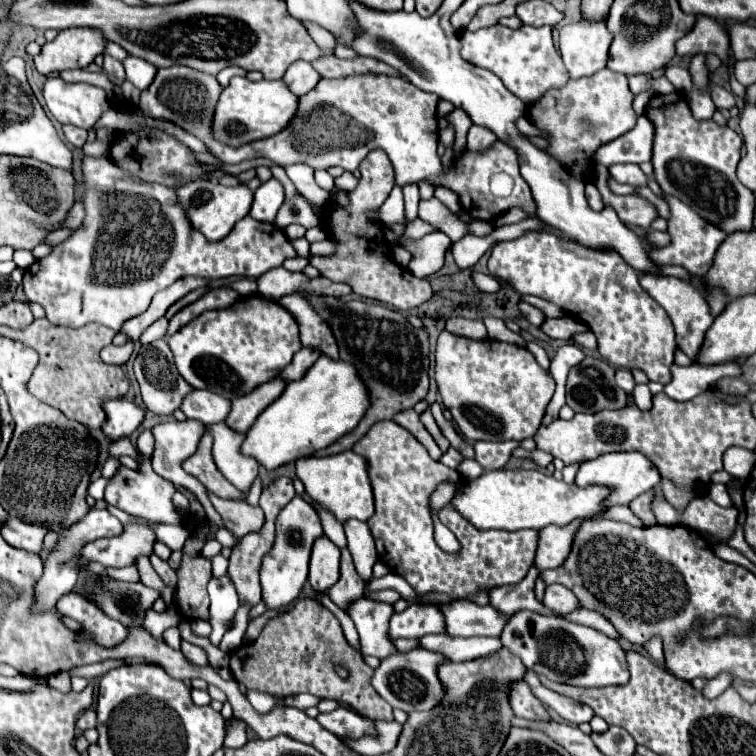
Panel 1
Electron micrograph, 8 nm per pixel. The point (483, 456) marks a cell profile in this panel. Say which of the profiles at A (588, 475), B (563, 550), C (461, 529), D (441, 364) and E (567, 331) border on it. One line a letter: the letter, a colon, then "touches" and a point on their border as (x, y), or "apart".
A: apart
B: apart
C: apart
D: touches (496, 440)
E: apart

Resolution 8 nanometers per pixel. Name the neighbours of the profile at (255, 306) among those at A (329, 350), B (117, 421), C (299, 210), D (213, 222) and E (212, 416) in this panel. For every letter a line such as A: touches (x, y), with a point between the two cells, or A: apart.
A: touches (294, 319)
B: apart
C: apart
D: apart
E: touches (213, 391)

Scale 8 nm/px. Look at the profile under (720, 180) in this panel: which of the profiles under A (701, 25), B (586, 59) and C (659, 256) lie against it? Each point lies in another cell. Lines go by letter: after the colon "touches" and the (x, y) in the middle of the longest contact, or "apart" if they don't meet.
A: apart
B: apart
C: touches (697, 213)

